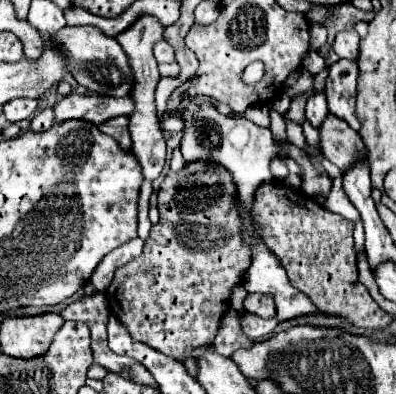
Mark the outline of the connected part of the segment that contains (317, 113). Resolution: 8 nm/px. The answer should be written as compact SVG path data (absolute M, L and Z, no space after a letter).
M313 93L309 99L307 99L307 105L305 105L305 115L307 119L311 121L313 127L319 127L319 123L327 117L327 101L325 101L325 95L323 93Z

